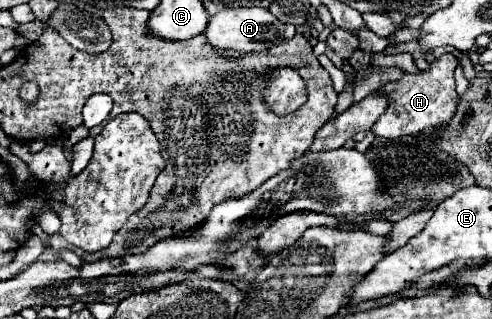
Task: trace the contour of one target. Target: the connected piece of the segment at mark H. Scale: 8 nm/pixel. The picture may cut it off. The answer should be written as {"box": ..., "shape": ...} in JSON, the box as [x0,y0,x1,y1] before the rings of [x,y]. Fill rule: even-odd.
{"box":[373,54,457,138],"shape":[[[443,54],[425,72],[405,74],[401,80],[383,86],[383,92],[389,92],[391,102],[389,108],[373,126],[377,136],[397,138],[405,134],[419,134],[433,126],[449,122],[453,112],[457,110],[457,92],[455,92],[455,78],[453,78],[455,66],[457,66],[457,58],[453,54]]]}

